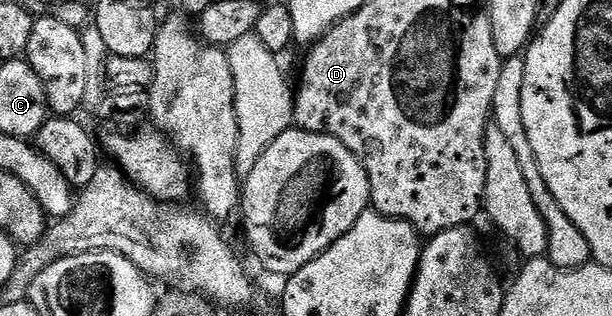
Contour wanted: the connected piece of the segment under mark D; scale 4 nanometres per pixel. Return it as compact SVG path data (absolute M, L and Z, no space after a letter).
M408 29L400 35L398 41L390 43L396 45L321 45L319 41L313 42L312 51L306 57L306 70L302 73L306 82L296 89L293 124L309 133L325 133L328 137L334 137L340 143L344 143L348 151L358 156L358 161L370 180L370 203L373 212L399 221L409 221L422 235L433 235L469 226L470 220L477 213L481 214L484 209L488 144L486 124L490 121L490 109L495 101L490 97L450 97L450 89L446 89L446 85L430 85L430 77L450 77L450 69L454 69L454 45L410 45Z

